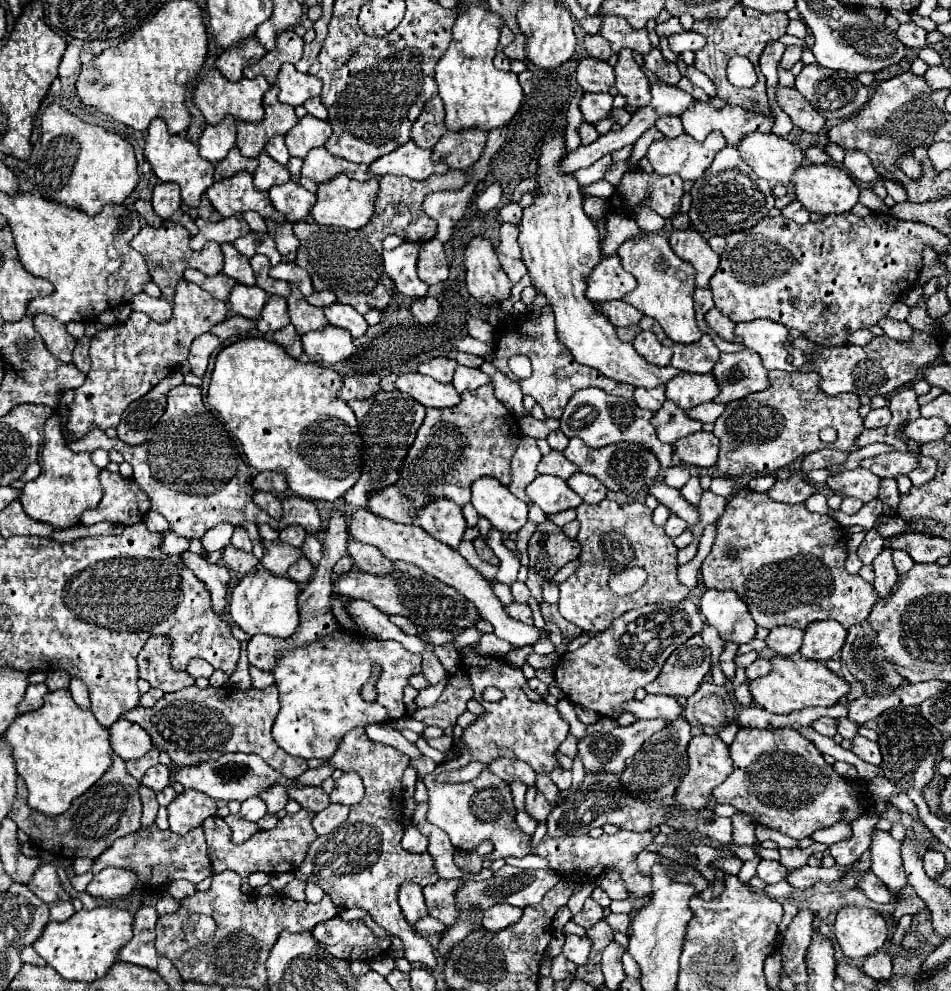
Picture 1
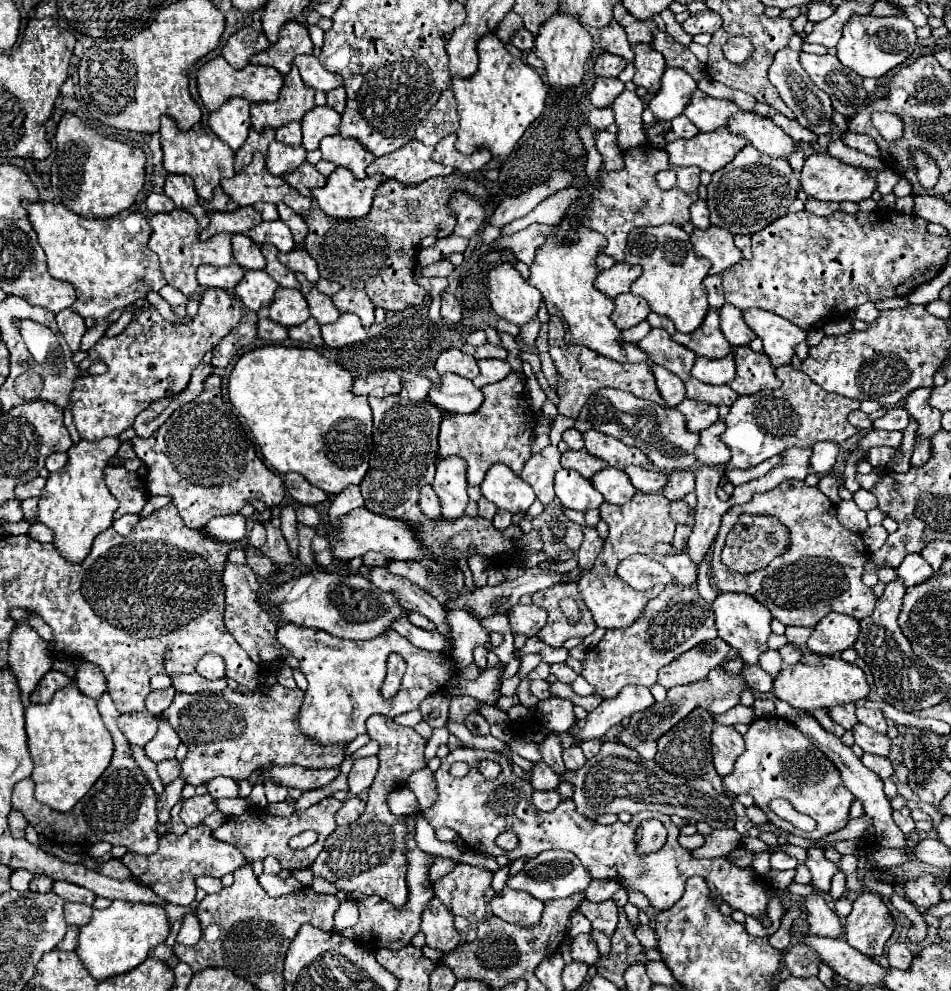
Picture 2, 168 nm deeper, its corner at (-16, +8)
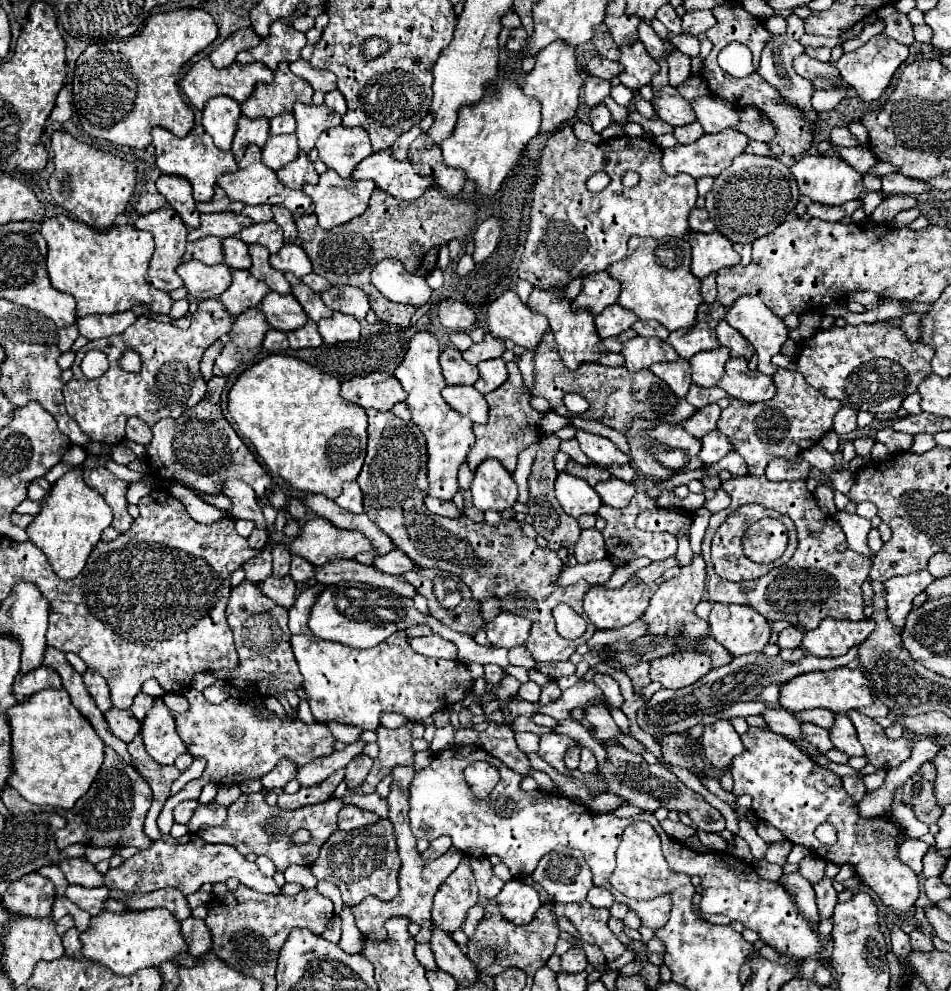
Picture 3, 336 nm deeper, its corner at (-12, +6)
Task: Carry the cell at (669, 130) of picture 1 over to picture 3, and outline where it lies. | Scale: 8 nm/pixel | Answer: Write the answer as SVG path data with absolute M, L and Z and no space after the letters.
M692 122L692 124L686 124L686 126L674 128L672 134L678 140L678 144L690 144L690 142L696 142L704 134L704 130L702 130L700 122Z

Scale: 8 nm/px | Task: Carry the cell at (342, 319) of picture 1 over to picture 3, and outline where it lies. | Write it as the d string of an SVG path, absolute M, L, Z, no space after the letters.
M332 286L322 292L322 300L330 310L350 314L356 320L364 320L366 312L370 310L368 298L356 286Z

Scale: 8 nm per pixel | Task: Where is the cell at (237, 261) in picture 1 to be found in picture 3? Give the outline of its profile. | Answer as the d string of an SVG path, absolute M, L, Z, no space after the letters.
M226 238L222 242L224 248L224 264L232 270L248 270L252 264L252 258L248 256L248 246L240 238Z

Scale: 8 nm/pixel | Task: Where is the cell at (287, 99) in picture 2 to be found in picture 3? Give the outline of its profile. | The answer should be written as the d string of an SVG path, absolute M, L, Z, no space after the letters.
M280 62L270 84L260 84L254 94L242 104L242 114L248 118L274 118L284 112L292 112L296 102L312 104L312 86L294 76L288 62Z

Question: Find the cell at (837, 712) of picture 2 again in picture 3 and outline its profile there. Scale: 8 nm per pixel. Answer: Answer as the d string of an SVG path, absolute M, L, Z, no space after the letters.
M814 708L814 710L804 710L804 712L794 712L802 722L812 722L822 728L832 728L832 720L836 718L834 712L824 712L824 708Z

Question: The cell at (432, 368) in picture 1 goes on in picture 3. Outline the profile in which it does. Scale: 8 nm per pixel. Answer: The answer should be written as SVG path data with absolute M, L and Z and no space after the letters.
M446 348L440 354L440 366L446 384L474 384L478 380L478 368L464 362L460 350L456 348Z

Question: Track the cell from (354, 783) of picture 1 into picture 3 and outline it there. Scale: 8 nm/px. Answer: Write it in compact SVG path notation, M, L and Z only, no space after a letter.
M356 756L348 766L346 766L346 784L348 784L348 788L350 790L354 790L354 788L358 788L364 780L366 780L366 776L368 776L368 772L370 772L370 768L372 768L372 758L368 758L368 756Z

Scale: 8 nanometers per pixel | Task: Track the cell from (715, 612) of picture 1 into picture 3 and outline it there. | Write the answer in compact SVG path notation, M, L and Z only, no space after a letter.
M714 602L710 612L710 634L732 656L762 652L772 634L770 622L742 604Z

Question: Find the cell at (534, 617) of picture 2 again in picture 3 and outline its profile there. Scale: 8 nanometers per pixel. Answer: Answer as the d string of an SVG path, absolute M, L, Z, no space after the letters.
M500 612L492 622L486 624L488 642L492 646L504 646L504 648L522 646L530 636L530 626L532 622L524 616Z

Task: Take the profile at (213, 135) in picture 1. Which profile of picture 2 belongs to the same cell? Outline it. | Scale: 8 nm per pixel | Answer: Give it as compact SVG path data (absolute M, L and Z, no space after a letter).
M230 98L226 100L220 110L212 112L208 118L208 126L210 130L222 138L222 142L226 142L232 150L238 150L248 136L248 130L244 126L250 128L250 102L244 98Z

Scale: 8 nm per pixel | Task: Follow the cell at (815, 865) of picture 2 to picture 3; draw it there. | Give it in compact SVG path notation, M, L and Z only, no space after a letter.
M824 876L820 882L814 884L814 892L816 892L816 902L818 902L818 912L820 912L820 918L828 918L832 916L834 912L834 906L836 906L836 896L838 892L832 888L832 878Z

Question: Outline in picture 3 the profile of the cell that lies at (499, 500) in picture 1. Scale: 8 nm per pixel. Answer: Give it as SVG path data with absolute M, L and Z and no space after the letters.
M484 460L478 470L474 472L474 480L472 480L472 486L470 486L470 492L472 492L472 502L478 510L486 512L486 510L506 510L506 508L512 508L516 502L518 502L518 484L512 480L512 474L496 460Z

